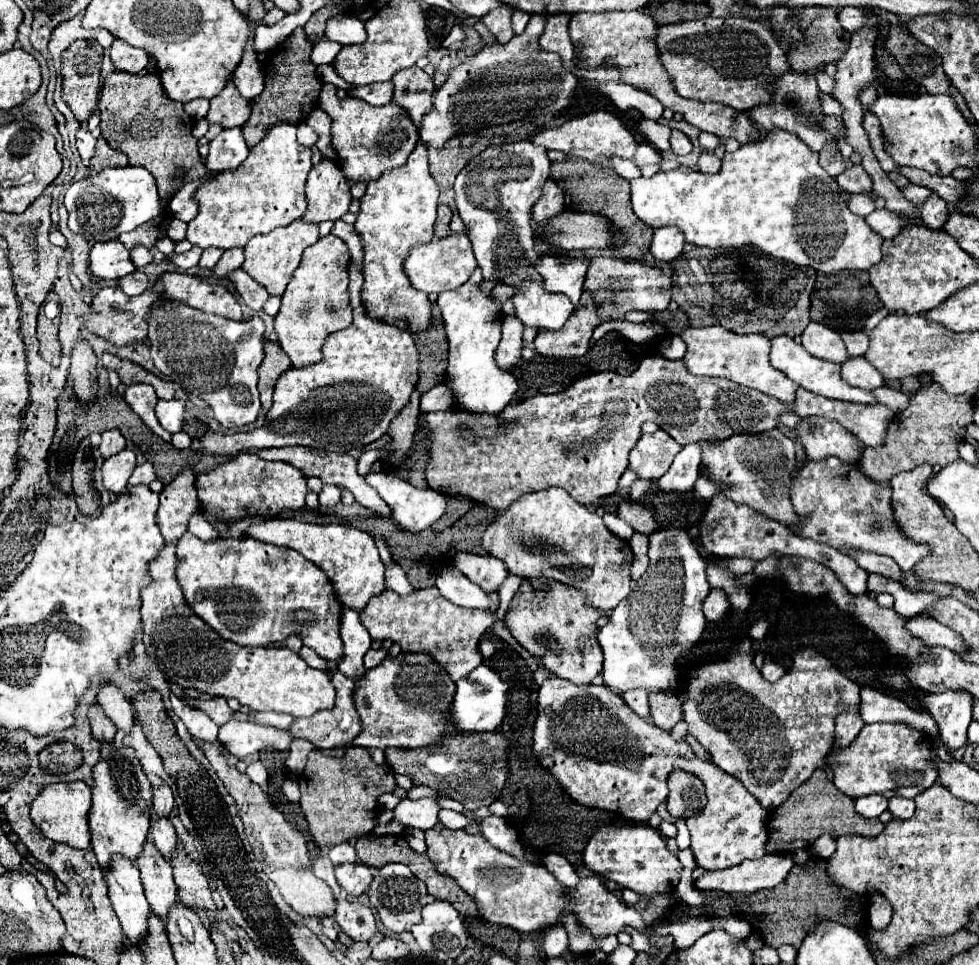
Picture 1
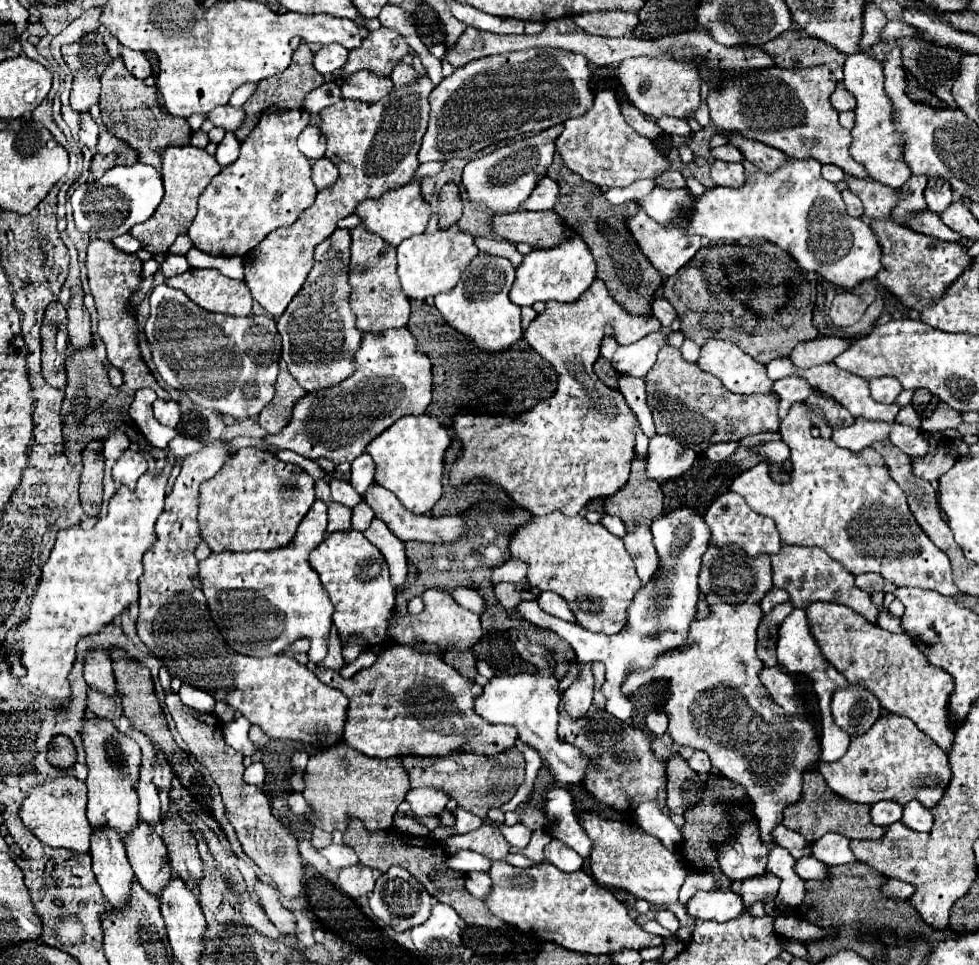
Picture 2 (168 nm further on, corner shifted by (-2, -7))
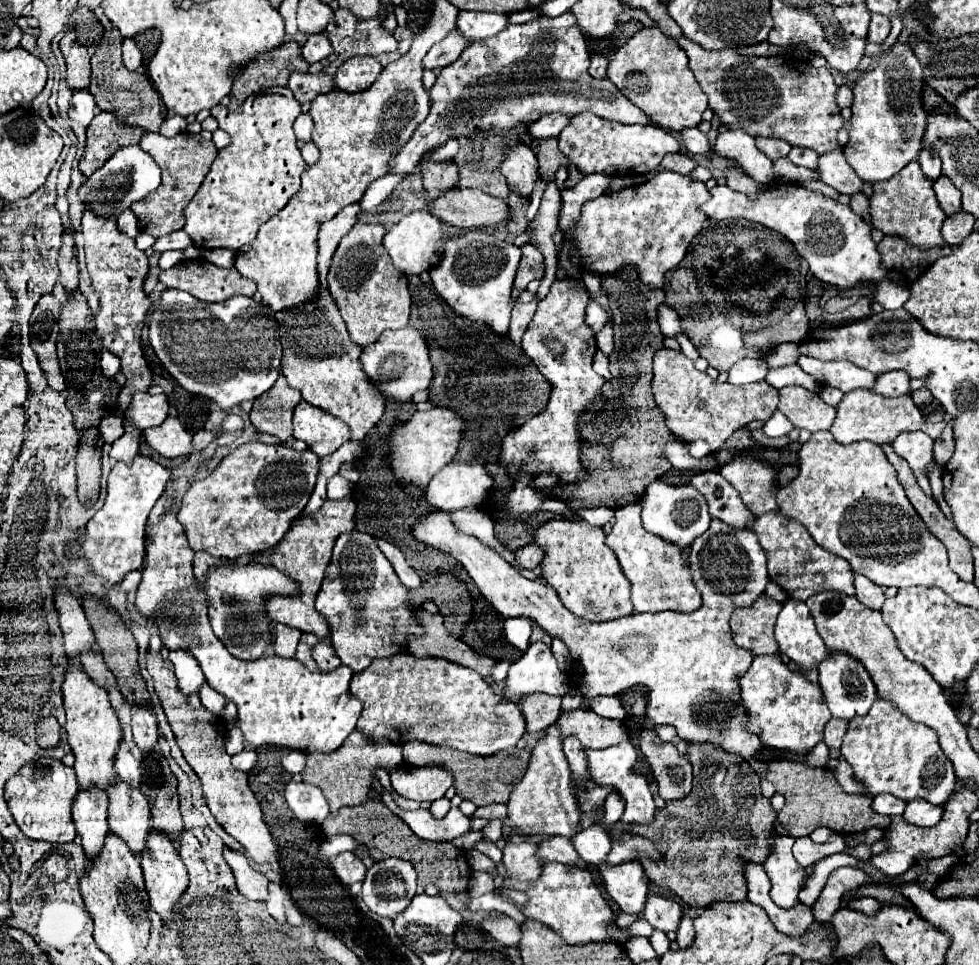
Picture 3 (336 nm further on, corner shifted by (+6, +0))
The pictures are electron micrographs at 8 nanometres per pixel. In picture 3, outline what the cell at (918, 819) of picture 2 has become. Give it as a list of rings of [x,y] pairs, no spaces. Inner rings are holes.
[[[911,801],[903,813],[903,819],[917,827],[933,827],[941,821],[943,807],[931,805],[929,801]]]

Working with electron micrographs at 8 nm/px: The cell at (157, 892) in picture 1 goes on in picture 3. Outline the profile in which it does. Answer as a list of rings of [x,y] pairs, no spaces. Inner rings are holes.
[[[119,777],[107,789],[109,793],[109,809],[107,821],[109,829],[123,837],[133,853],[143,849],[143,841],[149,833],[149,801],[139,791],[139,787],[131,787]]]

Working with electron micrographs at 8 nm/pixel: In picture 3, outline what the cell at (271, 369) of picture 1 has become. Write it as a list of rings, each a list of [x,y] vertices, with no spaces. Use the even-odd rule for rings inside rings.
[[[281,375],[279,381],[255,399],[251,411],[251,423],[259,433],[275,435],[281,443],[293,439],[293,409],[301,403],[301,393],[287,385]]]

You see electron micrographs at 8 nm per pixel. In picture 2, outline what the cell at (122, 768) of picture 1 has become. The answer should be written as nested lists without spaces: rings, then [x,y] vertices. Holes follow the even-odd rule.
[[[85,716],[83,726],[83,746],[87,756],[87,820],[93,830],[111,828],[121,834],[129,834],[139,824],[139,796],[137,796],[137,780],[141,768],[141,750],[137,742],[125,738],[115,730],[109,720],[99,720],[95,716]]]

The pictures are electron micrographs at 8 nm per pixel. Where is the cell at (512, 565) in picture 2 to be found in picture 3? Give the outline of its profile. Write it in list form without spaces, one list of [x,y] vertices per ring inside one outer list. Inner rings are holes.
[[[525,545],[523,549],[517,551],[517,561],[519,565],[527,569],[537,569],[545,557],[545,551],[539,545]]]

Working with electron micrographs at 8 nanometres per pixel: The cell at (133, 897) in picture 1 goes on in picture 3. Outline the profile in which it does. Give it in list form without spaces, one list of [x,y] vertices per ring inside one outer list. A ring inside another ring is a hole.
[[[91,785],[89,789],[79,789],[73,799],[73,821],[77,833],[83,839],[81,845],[87,859],[95,857],[109,833],[105,789],[99,789],[97,785]]]

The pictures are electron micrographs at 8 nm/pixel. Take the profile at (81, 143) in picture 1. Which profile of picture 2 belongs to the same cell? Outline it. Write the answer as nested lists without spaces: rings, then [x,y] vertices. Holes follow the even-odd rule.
[[[83,112],[83,114],[81,114],[81,124],[79,124],[79,126],[81,126],[81,130],[79,130],[81,142],[83,142],[87,148],[95,148],[99,128],[97,128],[97,124],[93,122],[93,118],[89,116],[89,112]]]

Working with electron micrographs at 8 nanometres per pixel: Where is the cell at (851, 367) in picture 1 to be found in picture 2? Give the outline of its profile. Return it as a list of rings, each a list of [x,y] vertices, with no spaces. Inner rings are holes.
[[[871,378],[867,382],[869,382],[871,398],[877,402],[885,402],[885,404],[895,402],[899,392],[903,390],[899,380],[895,380],[895,378]]]

